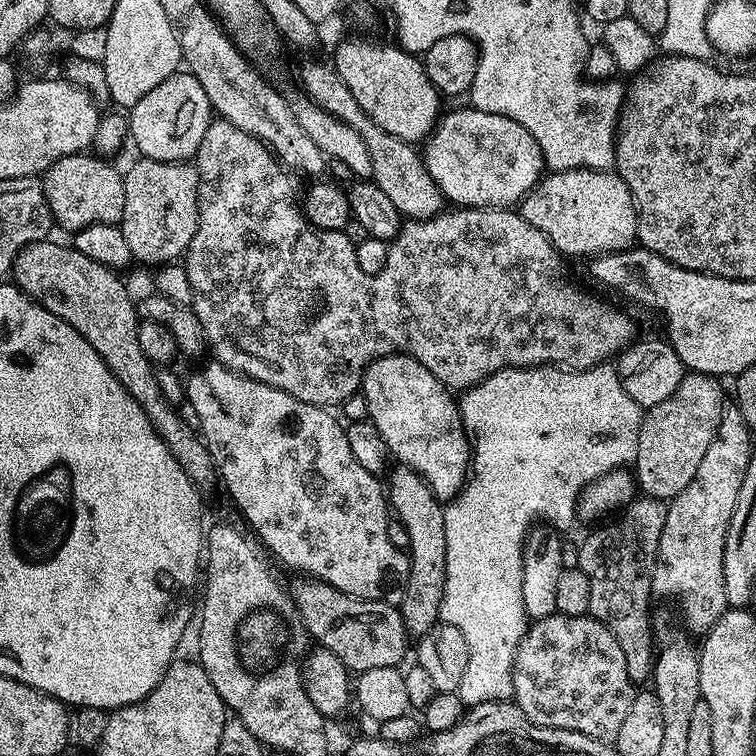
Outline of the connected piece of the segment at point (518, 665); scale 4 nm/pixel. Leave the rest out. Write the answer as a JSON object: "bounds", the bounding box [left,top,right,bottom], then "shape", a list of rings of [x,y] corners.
{"bounds":[511,614,634,742],"shape":[[[553,614],[541,620],[531,621],[515,644],[511,699],[529,725],[563,732],[577,732],[580,737],[592,742],[607,741],[604,740],[607,736],[608,739],[615,737],[626,714],[630,714],[633,710],[634,685],[626,670],[626,658],[622,658],[622,646],[618,646],[610,630],[606,630],[589,615]]]}

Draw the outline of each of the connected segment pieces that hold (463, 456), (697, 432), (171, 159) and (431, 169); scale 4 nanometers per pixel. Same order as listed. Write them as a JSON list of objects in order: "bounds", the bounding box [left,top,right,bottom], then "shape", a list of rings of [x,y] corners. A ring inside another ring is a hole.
[{"bounds":[362,354,470,501],"shape":[[[393,354],[381,356],[373,360],[364,370],[362,395],[368,404],[368,420],[382,434],[389,453],[396,456],[401,465],[411,468],[421,480],[432,489],[432,492],[441,501],[455,500],[465,487],[470,476],[470,444],[468,448],[469,433],[460,420],[457,401],[451,400],[449,389],[441,384],[426,366],[407,354]]]},{"bounds":[634,371,726,501],"shape":[[[689,371],[665,400],[651,405],[643,413],[634,461],[634,479],[645,497],[671,501],[672,497],[686,490],[694,474],[698,474],[698,466],[716,438],[726,407],[720,384],[719,379]]]},{"bounds":[130,70,214,166],"shape":[[[187,70],[176,72],[150,90],[133,106],[130,116],[132,140],[140,151],[139,155],[143,159],[157,160],[166,166],[191,161],[208,125],[214,119],[212,104],[206,98],[206,90],[202,90],[202,86]]]},{"bounds":[422,106,546,210],"shape":[[[471,106],[460,108],[457,112],[445,111],[434,135],[423,148],[422,159],[430,178],[434,178],[445,199],[451,203],[453,200],[456,203],[453,205],[456,206],[487,206],[492,210],[511,209],[519,205],[520,201],[540,183],[546,172],[544,155],[530,130],[526,130],[509,116],[480,112]]]}]

